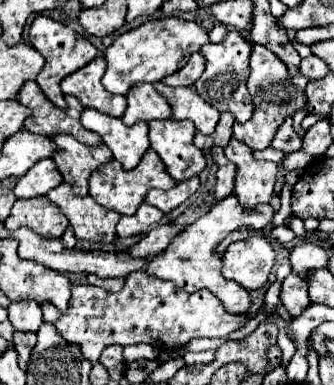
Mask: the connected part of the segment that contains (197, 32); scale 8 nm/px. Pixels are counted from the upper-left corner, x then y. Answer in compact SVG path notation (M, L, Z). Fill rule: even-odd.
M179 17L147 21L141 27L119 35L115 43L105 51L107 73L103 77L103 85L111 93L127 95L129 89L139 83L157 83L163 77L179 71L187 63L187 59L205 43L209 43L207 31L193 21L185 21Z

